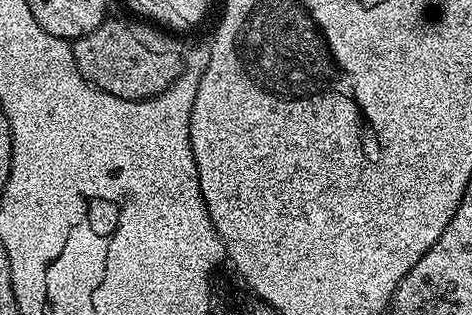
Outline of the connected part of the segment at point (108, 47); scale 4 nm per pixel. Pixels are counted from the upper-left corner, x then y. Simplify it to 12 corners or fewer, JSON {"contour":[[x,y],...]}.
{"contour":[[104,20],[71,41],[79,74],[146,101],[183,72],[162,28]]}

